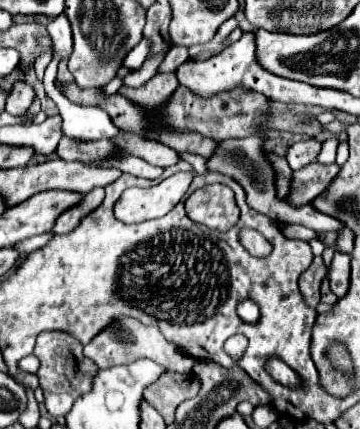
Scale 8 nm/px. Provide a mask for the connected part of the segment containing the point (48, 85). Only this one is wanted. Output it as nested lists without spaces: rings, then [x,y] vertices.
[[[53,57],[45,69],[42,82],[47,95],[53,99],[63,118],[63,134],[67,134],[69,140],[77,142],[91,142],[91,140],[119,136],[117,126],[111,122],[105,110],[97,106],[77,106],[55,86],[59,61],[58,57]]]

